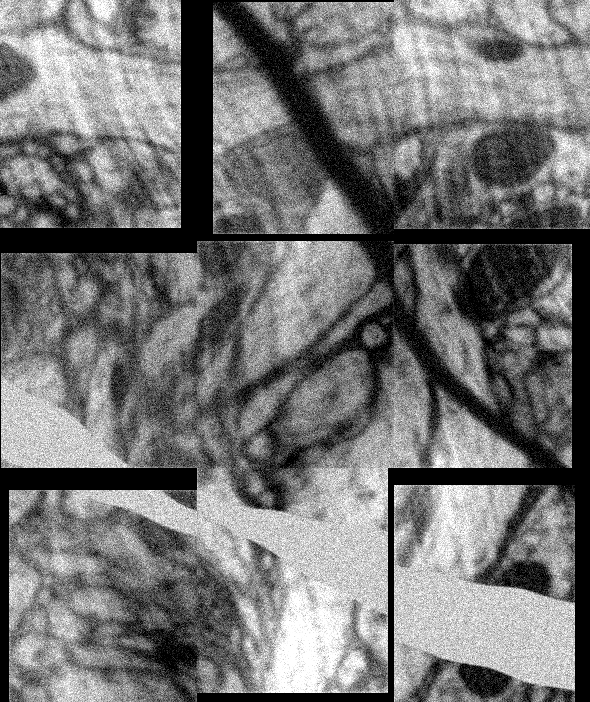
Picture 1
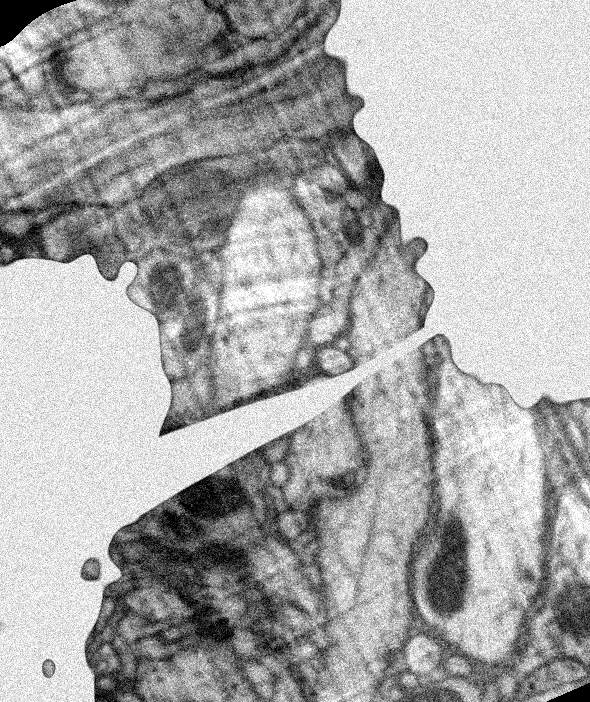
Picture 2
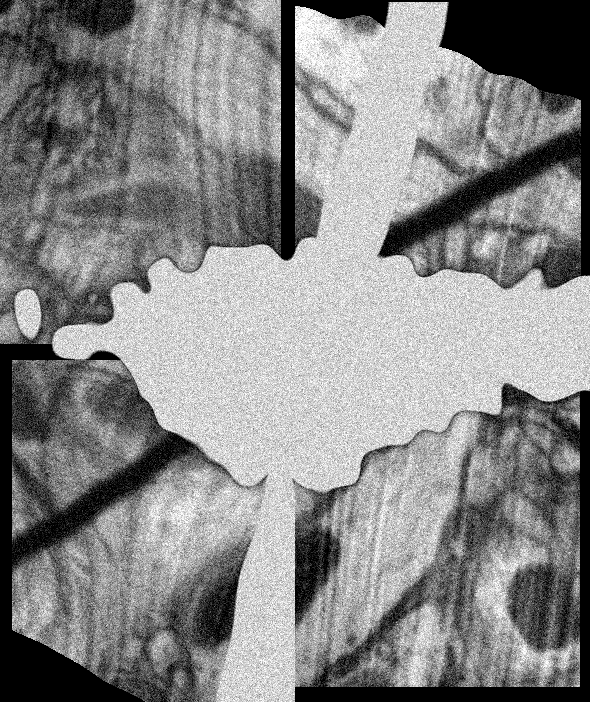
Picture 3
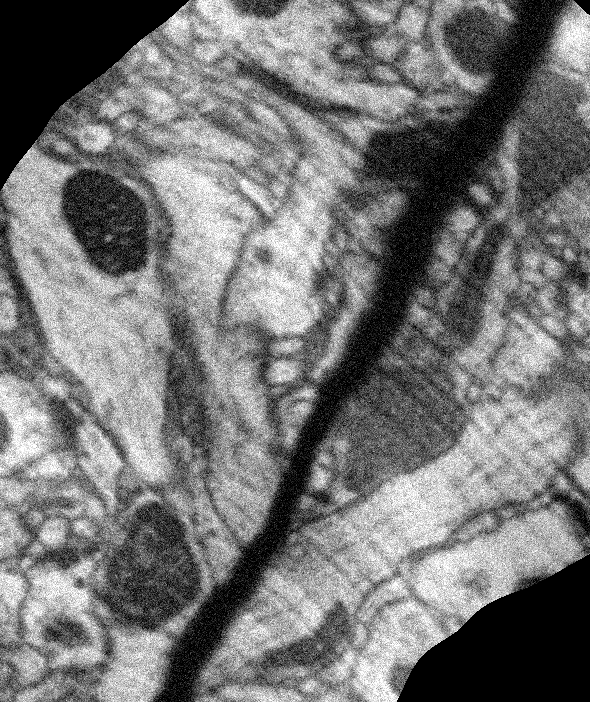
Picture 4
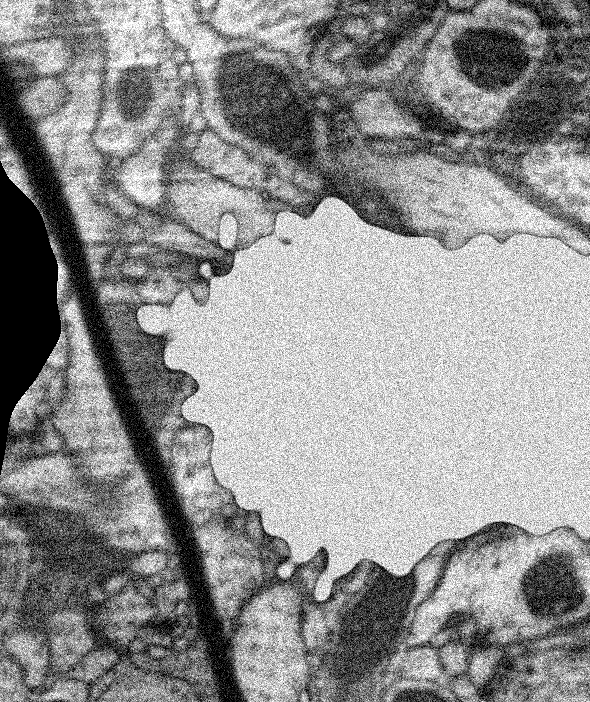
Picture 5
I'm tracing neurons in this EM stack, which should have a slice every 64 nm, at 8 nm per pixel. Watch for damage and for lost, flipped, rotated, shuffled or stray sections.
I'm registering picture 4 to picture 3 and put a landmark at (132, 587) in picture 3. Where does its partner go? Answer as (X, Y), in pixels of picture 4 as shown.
(153, 126)

